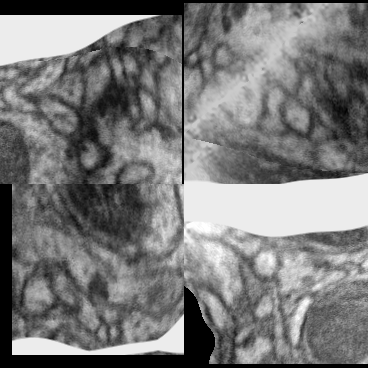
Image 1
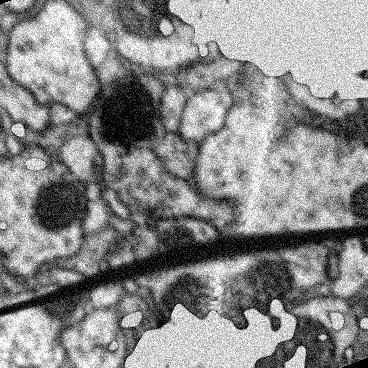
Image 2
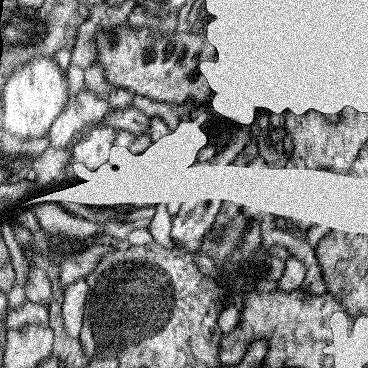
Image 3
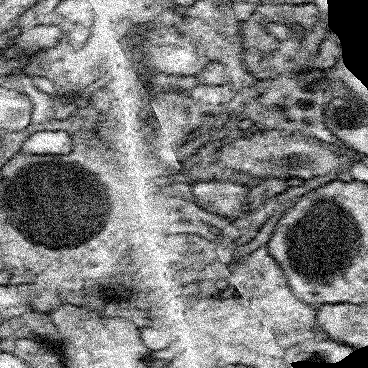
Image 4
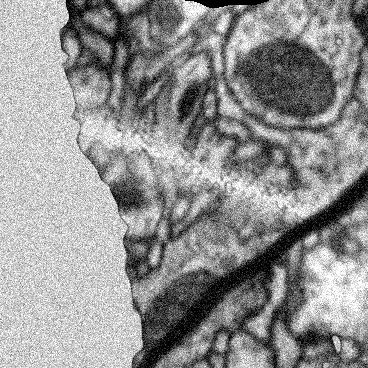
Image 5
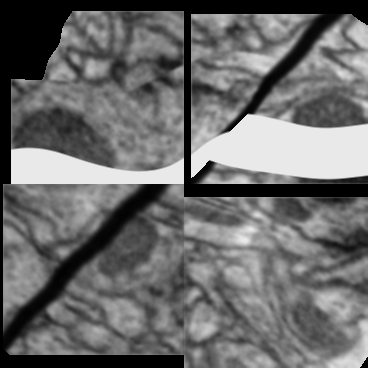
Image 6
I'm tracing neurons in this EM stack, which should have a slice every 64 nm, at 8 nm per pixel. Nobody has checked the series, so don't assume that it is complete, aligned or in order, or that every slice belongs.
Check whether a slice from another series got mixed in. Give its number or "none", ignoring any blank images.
2

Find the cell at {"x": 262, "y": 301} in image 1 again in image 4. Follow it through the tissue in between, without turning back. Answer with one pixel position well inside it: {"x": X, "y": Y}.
{"x": 63, "y": 110}

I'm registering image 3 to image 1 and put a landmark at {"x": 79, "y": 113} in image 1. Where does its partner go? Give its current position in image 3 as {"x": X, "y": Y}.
{"x": 221, "y": 271}

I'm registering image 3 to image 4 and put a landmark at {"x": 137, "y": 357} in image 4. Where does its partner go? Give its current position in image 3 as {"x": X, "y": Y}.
{"x": 299, "y": 302}

